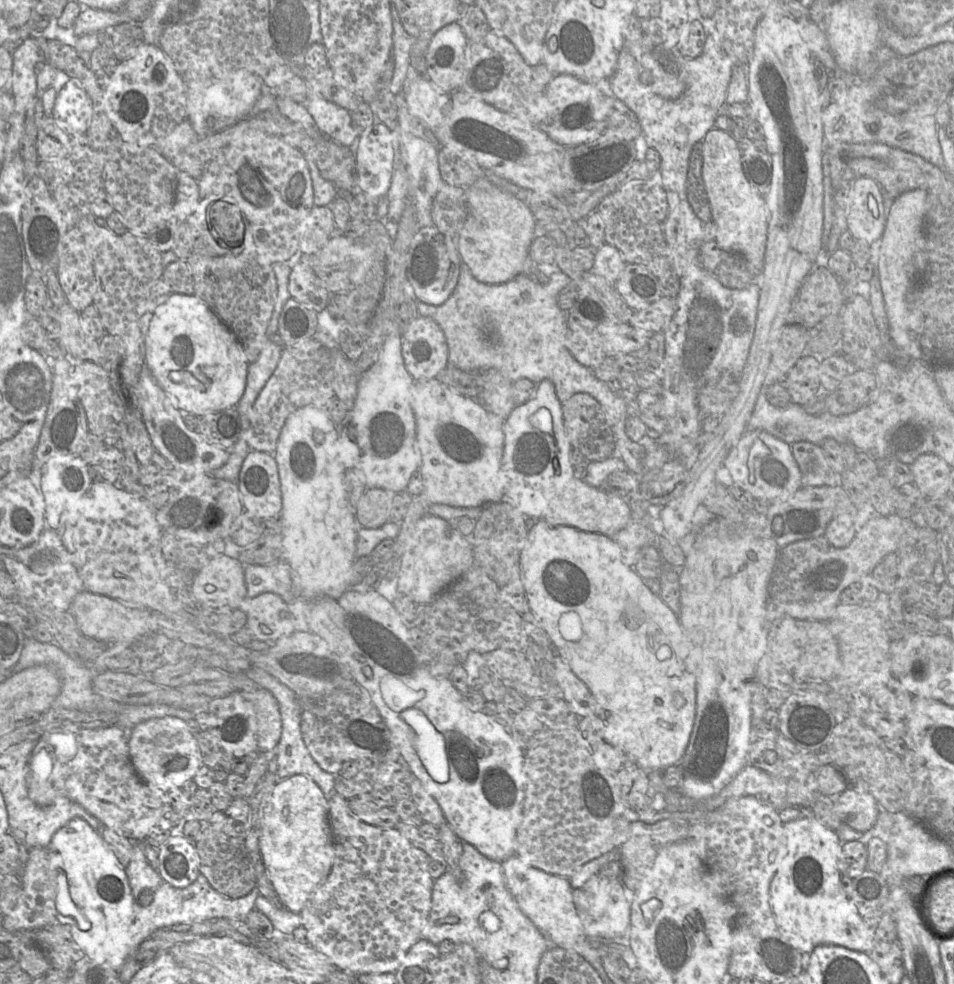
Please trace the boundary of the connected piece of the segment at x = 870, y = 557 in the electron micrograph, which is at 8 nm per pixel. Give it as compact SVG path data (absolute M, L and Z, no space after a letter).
M890 514L867 521L844 548L835 548L824 536L793 542L781 548L768 587L767 625L771 627L783 616L829 621L840 603L841 592L871 574L886 555L896 552L901 540L913 526L911 519Z

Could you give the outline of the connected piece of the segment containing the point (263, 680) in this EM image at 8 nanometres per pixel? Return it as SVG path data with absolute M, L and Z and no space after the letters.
M252 667L249 671L245 672L247 672L249 677L261 688L270 691L279 703L282 720L282 733L277 748L275 749L275 755L277 757L277 778L285 780L294 775L306 776L312 779L319 786L327 799L330 799L335 794L334 781L336 775L324 771L315 762L305 746L301 732L301 699L286 685L259 667Z

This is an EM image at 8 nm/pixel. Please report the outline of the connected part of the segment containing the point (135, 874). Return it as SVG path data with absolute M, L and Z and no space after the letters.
M142 842L133 843L133 852L128 866L125 868L132 891L134 903L139 903L142 891L155 891L163 882L160 874L148 863Z

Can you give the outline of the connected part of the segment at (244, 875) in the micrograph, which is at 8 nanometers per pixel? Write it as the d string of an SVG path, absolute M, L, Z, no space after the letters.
M207 822L202 823L202 833L195 847L200 858L200 873L219 894L239 899L256 887L253 864L245 847L245 840L231 837L223 831L213 830Z

